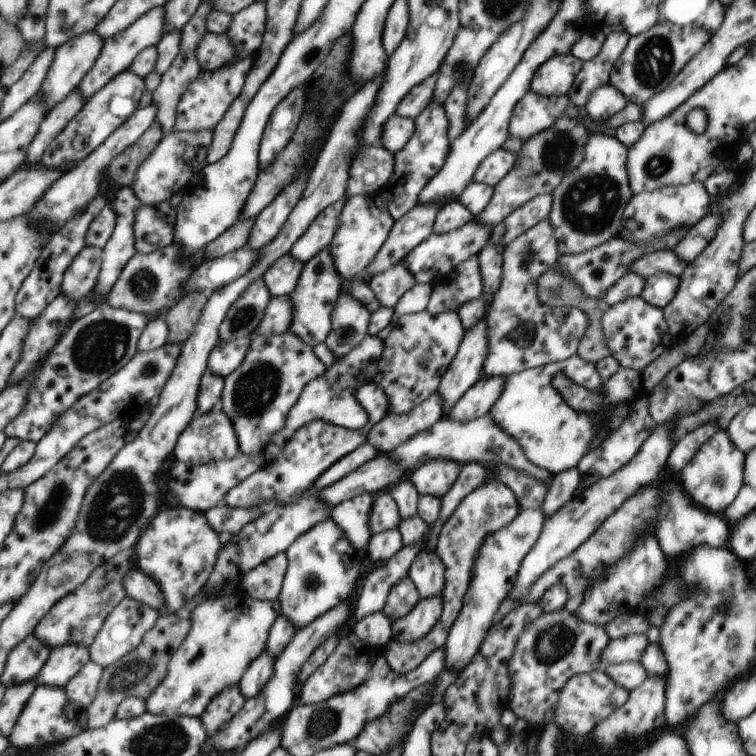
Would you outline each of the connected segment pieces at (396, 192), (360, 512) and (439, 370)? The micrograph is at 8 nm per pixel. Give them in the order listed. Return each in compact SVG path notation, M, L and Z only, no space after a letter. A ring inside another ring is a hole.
M432 100L414 120L414 134L402 150L393 153L393 173L388 184L380 190L386 200L388 212L395 221L417 205L420 191L442 168L451 145L447 135L448 119L443 106Z
M361 494L341 502L331 510L331 519L341 528L344 538L357 550L366 550L371 530L369 516L375 496Z
M426 310L394 319L392 326L382 334L383 351L378 364L379 371L373 378L387 394L388 412L410 412L437 392L443 374L454 360L464 335L465 328L456 311L432 316Z

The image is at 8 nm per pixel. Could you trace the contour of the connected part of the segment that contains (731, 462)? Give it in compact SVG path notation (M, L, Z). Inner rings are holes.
M718 429L679 472L678 481L694 504L723 516L743 485L745 452L740 450L725 429Z

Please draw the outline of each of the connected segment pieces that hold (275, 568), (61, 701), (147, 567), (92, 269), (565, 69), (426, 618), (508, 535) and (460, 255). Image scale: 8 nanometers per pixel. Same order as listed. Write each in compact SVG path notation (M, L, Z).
M278 553L266 562L243 573L239 585L240 591L246 592L253 599L276 601L282 588L282 581L287 569L287 558Z
M38 684L19 716L17 726L11 732L10 741L12 747L16 749L34 750L54 739L62 741L85 730L86 715L83 709L67 699L67 694L62 687Z
M166 506L155 514L147 524L144 534L135 546L135 560L138 570L150 576L164 593L170 613L182 608L198 591L205 588L207 580L216 564L223 538L208 524L205 513L178 506Z
M86 245L66 269L61 284L61 293L70 301L80 300L90 293L98 280L103 249Z
M571 52L556 55L538 67L529 90L546 98L567 96L582 65Z
M441 595L420 599L402 619L392 622L392 636L397 642L415 643L426 636L442 614Z
M524 509L506 527L488 535L480 547L473 566L473 577L463 598L463 607L457 621L448 633L445 650L445 668L459 674L478 654L488 629L496 622L496 612L500 604L512 590L518 579L519 568L528 551L540 538L544 526L542 509Z
M472 219L456 230L436 234L432 233L404 258L407 269L415 276L417 283L433 283L436 278L444 277L457 264L477 255L489 242L491 228L478 219Z

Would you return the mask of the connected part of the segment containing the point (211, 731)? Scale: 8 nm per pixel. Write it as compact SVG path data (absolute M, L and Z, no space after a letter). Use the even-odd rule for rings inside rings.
M238 685L225 688L214 696L200 716L208 738L220 732L220 729L228 724L228 721L243 707L245 702Z

